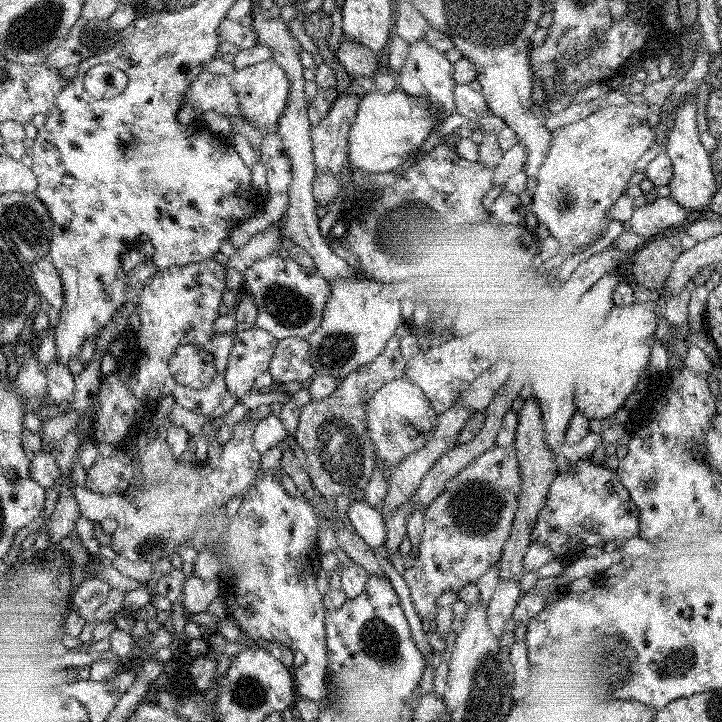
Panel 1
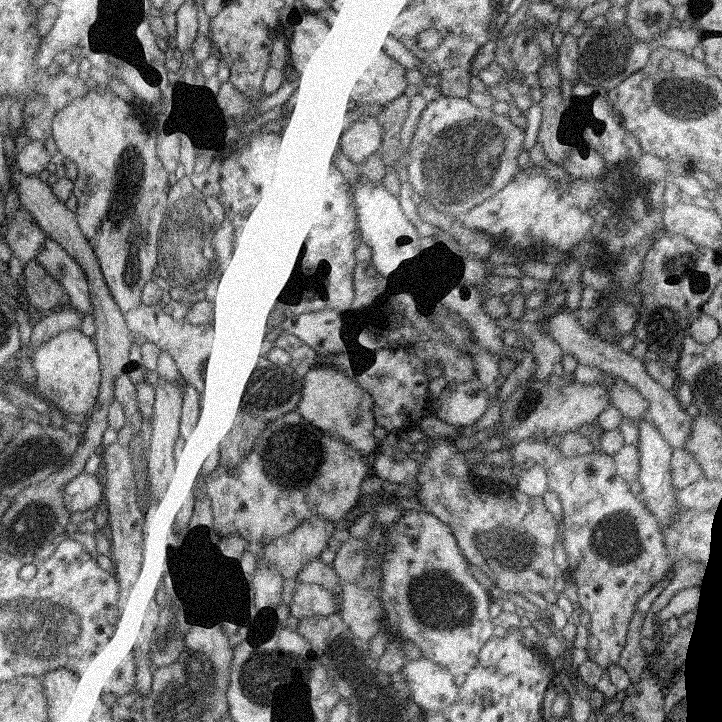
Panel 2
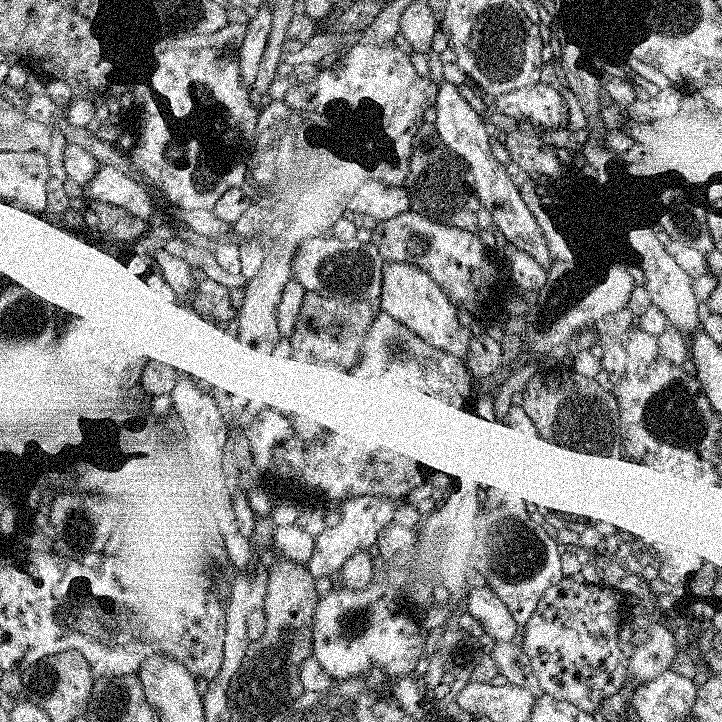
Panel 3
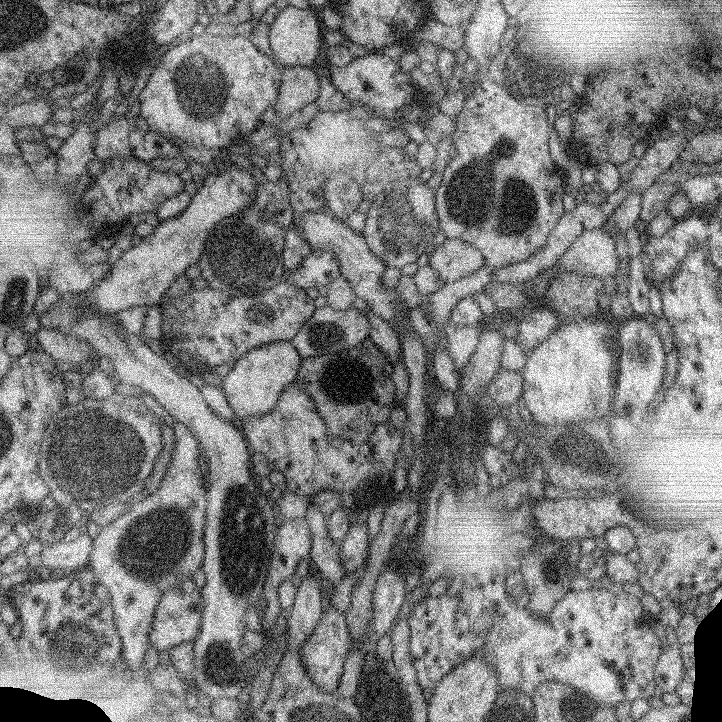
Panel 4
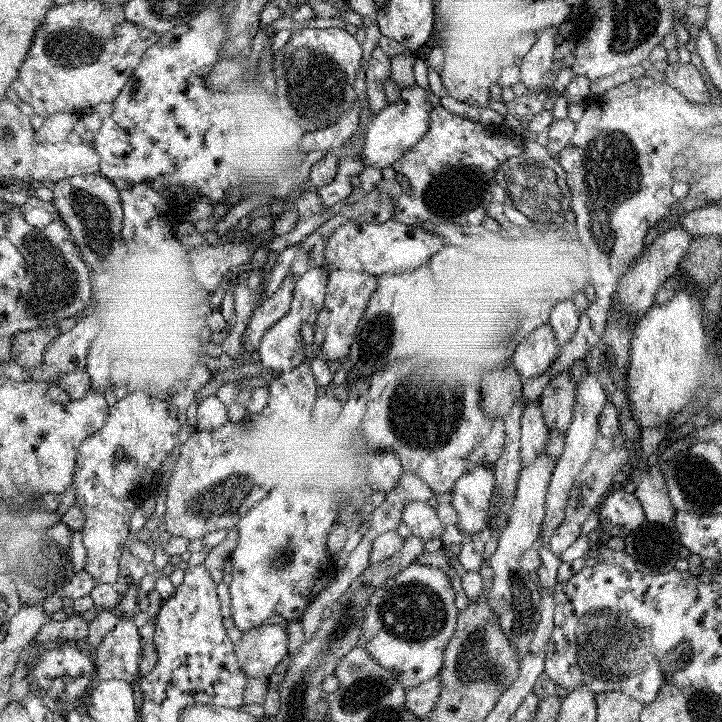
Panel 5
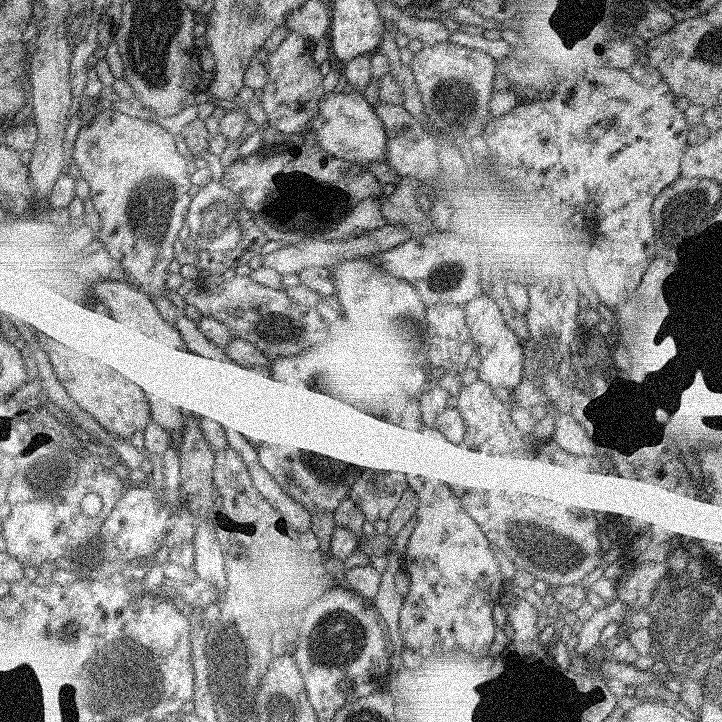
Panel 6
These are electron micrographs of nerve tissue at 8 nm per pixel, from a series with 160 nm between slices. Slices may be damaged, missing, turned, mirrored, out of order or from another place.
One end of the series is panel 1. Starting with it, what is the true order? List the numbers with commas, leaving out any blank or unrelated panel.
1, 6, 5, 2, 3, 4

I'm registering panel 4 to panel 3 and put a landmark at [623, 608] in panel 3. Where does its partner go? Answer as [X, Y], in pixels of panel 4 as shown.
[16, 601]

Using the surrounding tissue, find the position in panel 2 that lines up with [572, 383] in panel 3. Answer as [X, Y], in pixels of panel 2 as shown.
[507, 496]

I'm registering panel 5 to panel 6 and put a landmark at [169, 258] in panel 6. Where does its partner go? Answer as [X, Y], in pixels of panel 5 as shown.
[589, 228]

